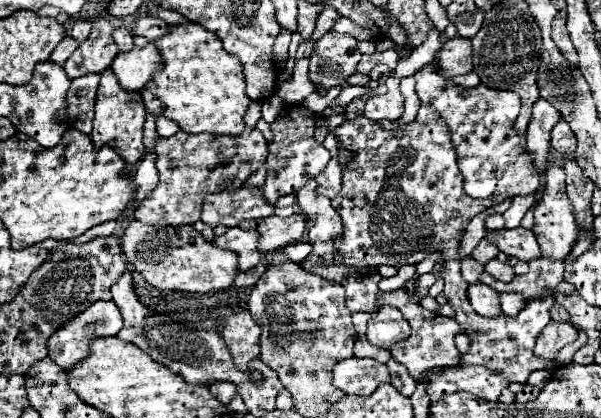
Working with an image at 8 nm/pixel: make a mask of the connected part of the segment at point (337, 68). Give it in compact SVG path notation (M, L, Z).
M325 34L315 42L309 64L309 80L321 90L343 84L351 74L355 74L361 52L357 50L357 40L349 34Z

